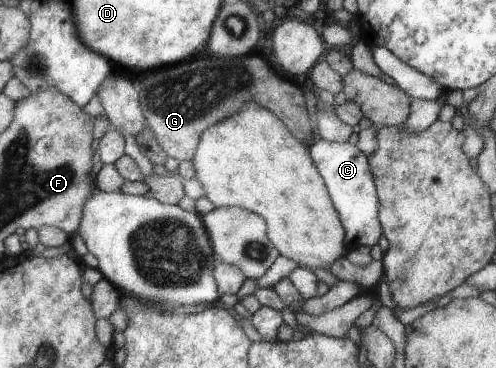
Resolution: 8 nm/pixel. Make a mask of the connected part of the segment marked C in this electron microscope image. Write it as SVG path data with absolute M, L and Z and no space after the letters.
M320 138L312 143L312 159L319 168L327 188L330 190L335 208L342 218L346 230L347 249L368 246L378 243L372 241L374 237L380 239L380 225L378 225L378 196L376 195L375 174L372 173L370 158L362 153L358 146L349 142L331 142Z

